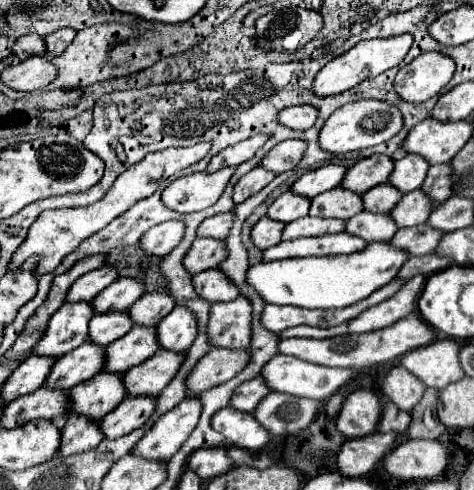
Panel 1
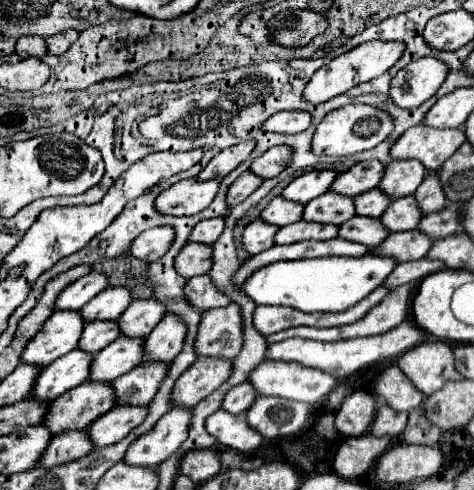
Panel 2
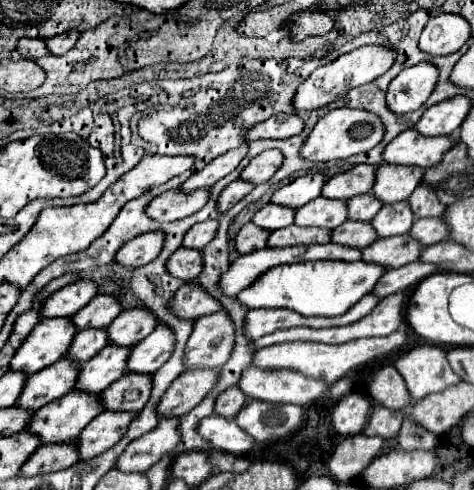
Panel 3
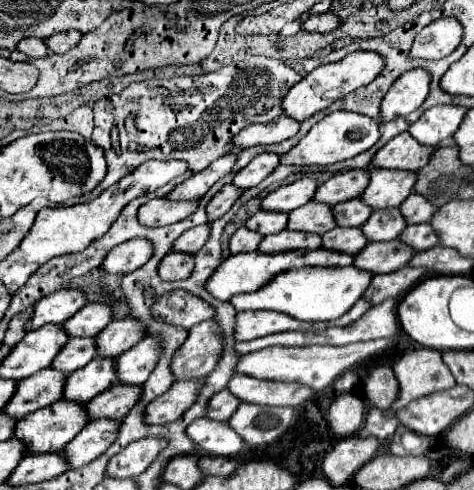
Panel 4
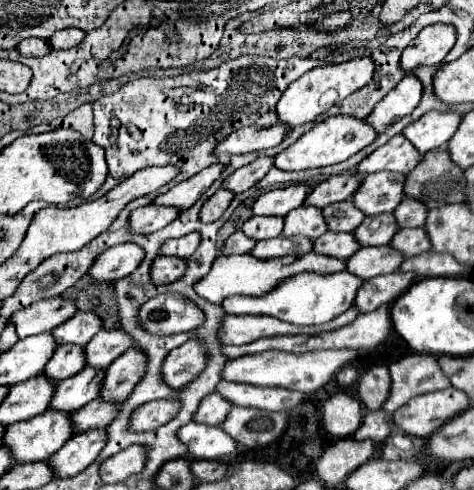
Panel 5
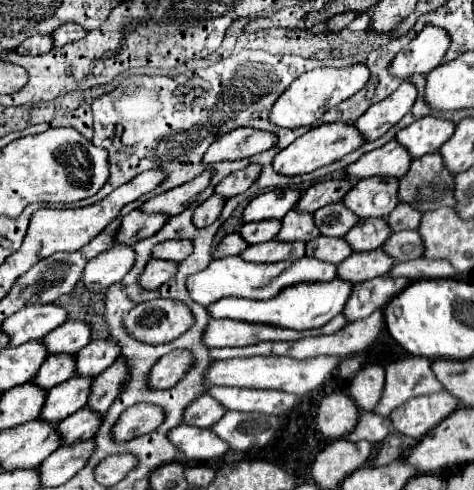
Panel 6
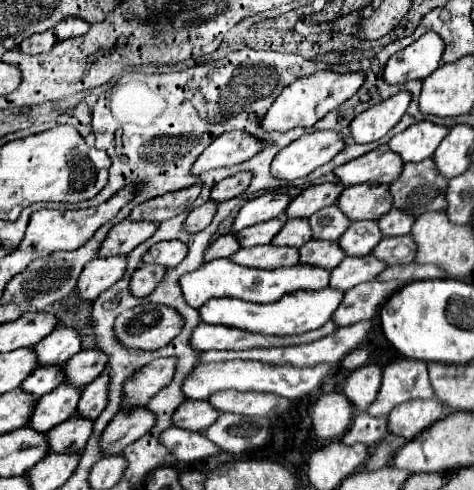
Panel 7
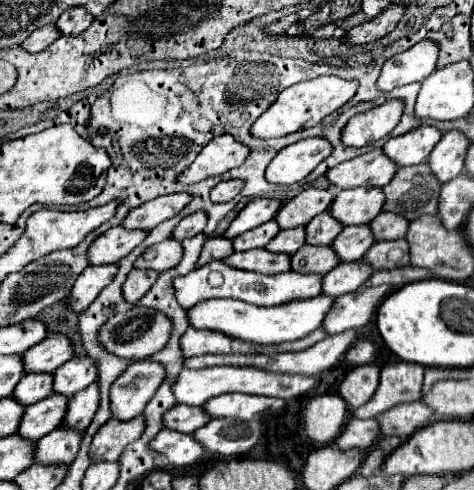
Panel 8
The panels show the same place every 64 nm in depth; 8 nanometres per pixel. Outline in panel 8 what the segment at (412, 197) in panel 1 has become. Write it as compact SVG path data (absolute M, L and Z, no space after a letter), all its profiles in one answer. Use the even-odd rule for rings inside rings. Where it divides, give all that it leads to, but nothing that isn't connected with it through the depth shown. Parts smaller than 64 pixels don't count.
M368 224L362 226L346 226L340 236L332 242L332 250L340 258L340 262L356 262L364 256L364 252L374 244L372 232Z

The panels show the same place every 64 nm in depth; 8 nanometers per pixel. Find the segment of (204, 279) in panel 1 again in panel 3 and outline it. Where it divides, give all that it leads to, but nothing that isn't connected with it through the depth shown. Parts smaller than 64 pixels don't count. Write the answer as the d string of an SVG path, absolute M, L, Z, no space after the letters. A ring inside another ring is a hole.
M184 284L178 288L176 296L172 298L172 304L168 304L170 312L174 316L180 316L180 320L192 320L196 322L200 316L208 316L212 312L222 310L220 302L210 298L198 284Z

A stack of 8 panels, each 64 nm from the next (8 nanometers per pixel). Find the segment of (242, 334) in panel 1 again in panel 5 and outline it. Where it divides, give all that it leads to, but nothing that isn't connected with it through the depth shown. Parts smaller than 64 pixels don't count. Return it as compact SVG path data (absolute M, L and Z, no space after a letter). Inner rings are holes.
M188 340L180 348L172 350L160 368L160 376L166 386L182 388L206 366L206 352L198 340Z

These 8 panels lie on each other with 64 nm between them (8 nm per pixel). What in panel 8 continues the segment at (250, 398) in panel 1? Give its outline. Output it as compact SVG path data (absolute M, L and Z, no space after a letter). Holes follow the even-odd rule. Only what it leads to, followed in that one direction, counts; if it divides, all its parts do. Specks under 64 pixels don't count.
M178 404L164 414L162 424L168 430L176 430L176 432L182 432L182 434L192 434L194 430L202 428L208 420L210 418L206 416L204 410L192 408L192 406L186 406L186 404Z

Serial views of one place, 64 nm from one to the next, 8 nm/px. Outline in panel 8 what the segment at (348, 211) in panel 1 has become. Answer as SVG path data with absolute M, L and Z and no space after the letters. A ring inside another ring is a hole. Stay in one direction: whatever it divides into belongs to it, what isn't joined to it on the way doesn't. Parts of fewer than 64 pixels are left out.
M290 228L290 230L280 230L276 234L276 238L272 238L266 246L266 250L270 252L284 252L288 256L292 256L298 248L302 248L304 244L304 228Z

